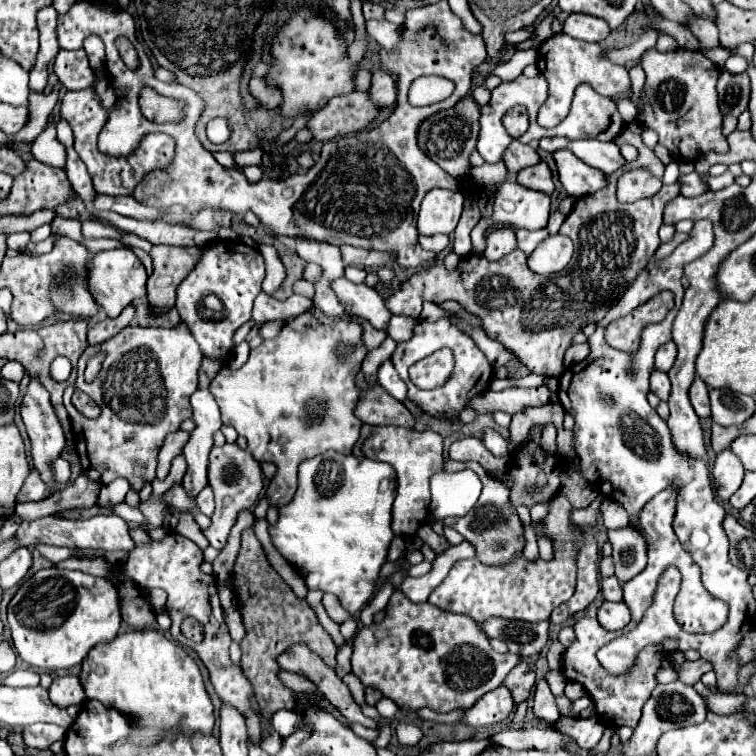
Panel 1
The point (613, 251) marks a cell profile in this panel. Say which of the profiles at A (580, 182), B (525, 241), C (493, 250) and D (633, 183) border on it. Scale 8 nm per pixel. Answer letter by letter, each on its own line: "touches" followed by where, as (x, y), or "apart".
A: touches (595, 191)
B: touches (522, 250)
C: touches (497, 259)
D: touches (633, 201)

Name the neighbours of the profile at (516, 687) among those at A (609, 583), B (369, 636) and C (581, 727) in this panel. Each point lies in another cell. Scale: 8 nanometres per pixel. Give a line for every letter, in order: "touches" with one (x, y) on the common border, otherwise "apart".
A: apart
B: touches (510, 671)
C: apart

